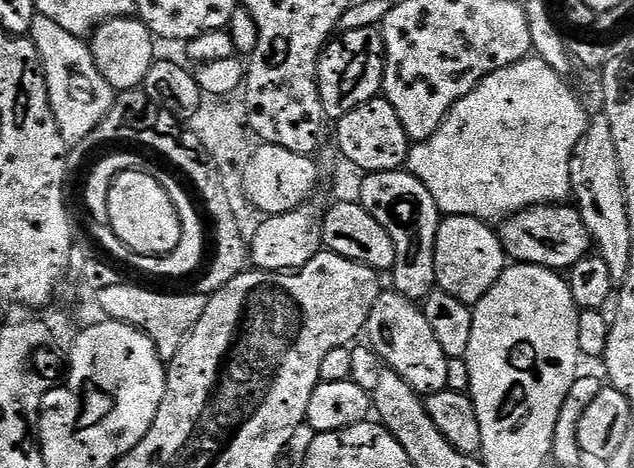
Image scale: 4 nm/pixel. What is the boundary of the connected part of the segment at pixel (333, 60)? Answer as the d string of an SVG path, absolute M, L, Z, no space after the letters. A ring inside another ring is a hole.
M379 27L340 32L320 53L316 67L318 94L329 121L341 120L350 110L381 95L384 87L384 57L388 55L383 31Z

